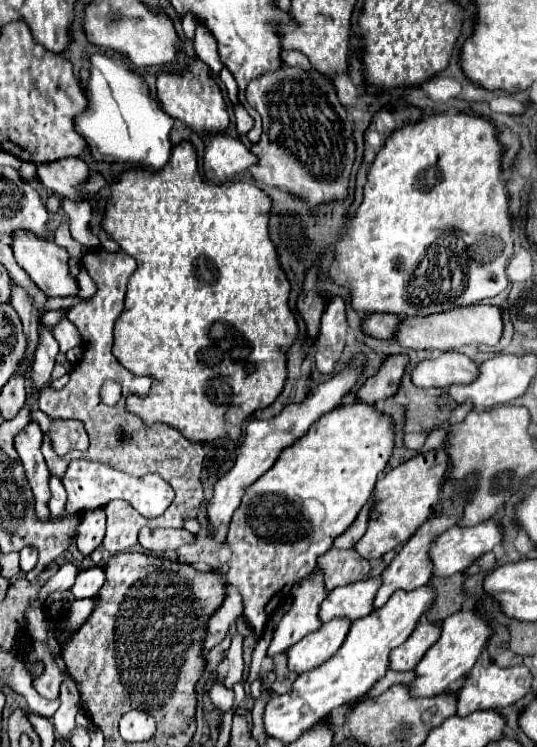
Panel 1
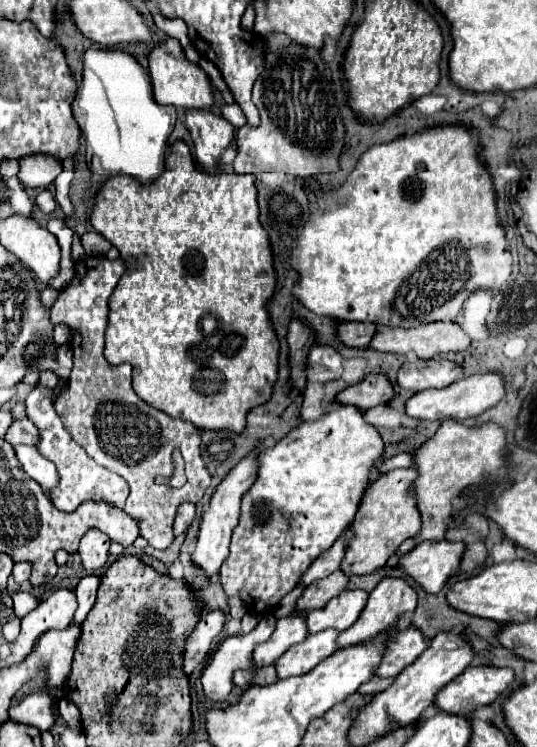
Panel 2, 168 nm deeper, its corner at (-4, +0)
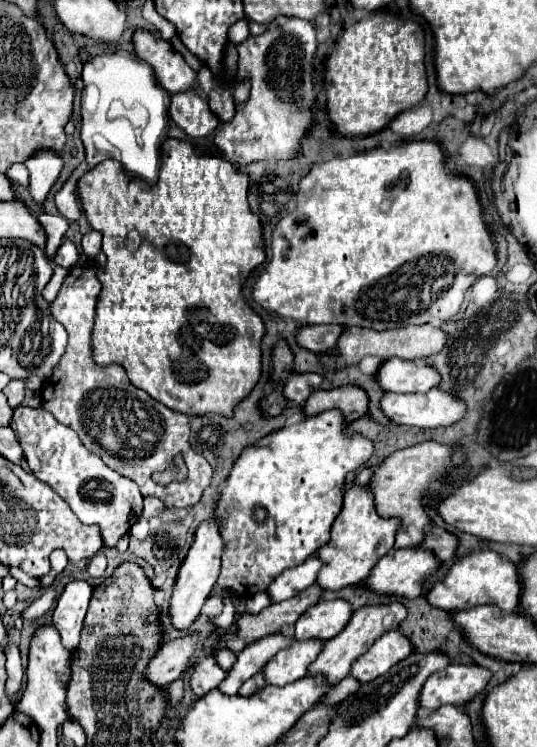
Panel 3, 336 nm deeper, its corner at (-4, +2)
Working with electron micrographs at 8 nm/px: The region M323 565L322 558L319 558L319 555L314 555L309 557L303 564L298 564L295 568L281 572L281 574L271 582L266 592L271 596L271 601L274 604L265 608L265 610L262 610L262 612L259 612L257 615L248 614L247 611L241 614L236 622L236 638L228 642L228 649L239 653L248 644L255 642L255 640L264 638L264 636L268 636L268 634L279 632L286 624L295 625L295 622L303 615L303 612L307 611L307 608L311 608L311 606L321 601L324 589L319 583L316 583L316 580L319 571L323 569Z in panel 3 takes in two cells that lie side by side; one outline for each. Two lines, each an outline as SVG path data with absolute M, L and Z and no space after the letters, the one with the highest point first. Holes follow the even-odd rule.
M319 555L311 556L303 564L298 564L295 568L281 572L273 582L267 594L271 596L271 601L282 602L288 598L293 598L309 586L316 583L319 571L323 569L323 560Z
M315 583L293 598L275 602L257 615L248 614L245 611L236 622L236 638L228 642L228 649L239 653L255 640L279 632L286 624L295 625L307 608L311 608L321 601L323 593L323 587L319 583Z

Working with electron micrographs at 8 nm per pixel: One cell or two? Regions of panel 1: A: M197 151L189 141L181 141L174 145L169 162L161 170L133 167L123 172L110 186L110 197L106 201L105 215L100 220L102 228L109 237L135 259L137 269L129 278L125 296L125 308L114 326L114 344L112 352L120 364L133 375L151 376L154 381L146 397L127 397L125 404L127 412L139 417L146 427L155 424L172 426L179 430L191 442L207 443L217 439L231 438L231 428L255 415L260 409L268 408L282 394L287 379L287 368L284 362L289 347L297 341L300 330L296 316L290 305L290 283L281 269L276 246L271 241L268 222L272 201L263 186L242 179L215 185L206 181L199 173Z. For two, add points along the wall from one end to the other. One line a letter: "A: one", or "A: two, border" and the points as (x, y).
A: one

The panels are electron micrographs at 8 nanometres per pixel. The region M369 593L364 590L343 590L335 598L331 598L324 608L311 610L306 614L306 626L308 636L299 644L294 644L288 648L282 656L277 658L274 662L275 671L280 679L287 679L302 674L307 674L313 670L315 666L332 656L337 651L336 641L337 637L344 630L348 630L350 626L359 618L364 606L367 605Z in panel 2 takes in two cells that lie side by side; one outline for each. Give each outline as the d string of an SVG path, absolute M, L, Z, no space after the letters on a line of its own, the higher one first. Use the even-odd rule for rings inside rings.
M364 590L341 591L324 608L311 610L306 614L307 633L315 634L325 629L335 629L340 633L348 630L367 605L368 596L369 593Z
M335 629L308 634L303 642L288 648L274 662L277 676L280 679L287 679L302 676L313 670L337 651L336 641L339 634L340 632Z

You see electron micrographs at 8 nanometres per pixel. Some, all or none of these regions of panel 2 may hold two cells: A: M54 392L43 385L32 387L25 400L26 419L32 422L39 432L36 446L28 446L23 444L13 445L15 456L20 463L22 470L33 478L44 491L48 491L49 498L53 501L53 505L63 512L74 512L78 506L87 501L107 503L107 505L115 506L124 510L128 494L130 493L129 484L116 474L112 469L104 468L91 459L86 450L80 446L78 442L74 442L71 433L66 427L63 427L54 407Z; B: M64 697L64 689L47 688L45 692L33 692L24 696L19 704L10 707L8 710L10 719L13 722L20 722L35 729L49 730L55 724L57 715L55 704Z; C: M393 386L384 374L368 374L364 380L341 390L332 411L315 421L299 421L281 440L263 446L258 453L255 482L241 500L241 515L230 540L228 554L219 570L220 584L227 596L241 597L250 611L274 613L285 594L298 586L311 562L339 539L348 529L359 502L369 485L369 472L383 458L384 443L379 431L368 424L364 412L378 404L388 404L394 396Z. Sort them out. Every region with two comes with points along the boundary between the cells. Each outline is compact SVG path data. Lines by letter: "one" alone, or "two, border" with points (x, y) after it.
A: two, border (36, 446), (36, 449), (55, 467), (58, 477), (57, 485), (49, 492)
B: one
C: two, border (337, 404), (354, 405), (363, 413)

